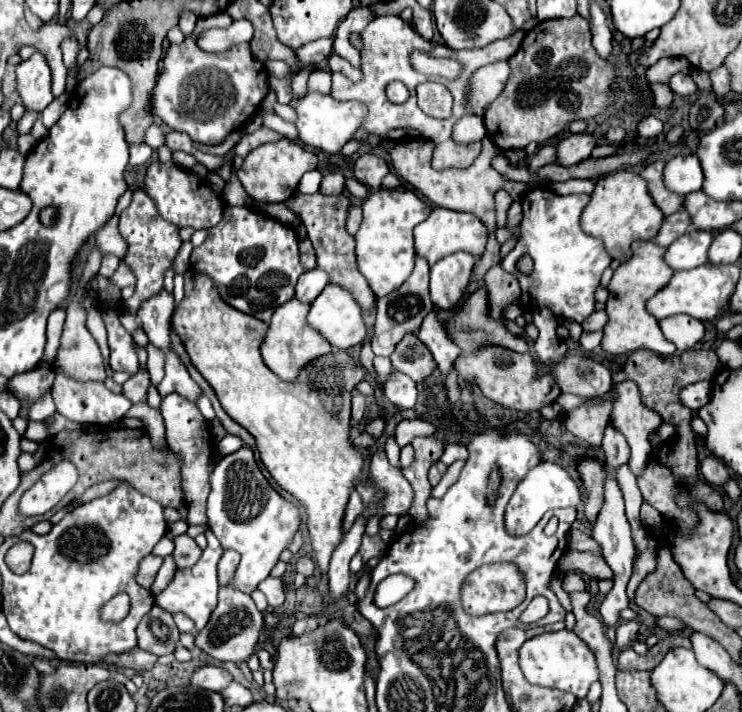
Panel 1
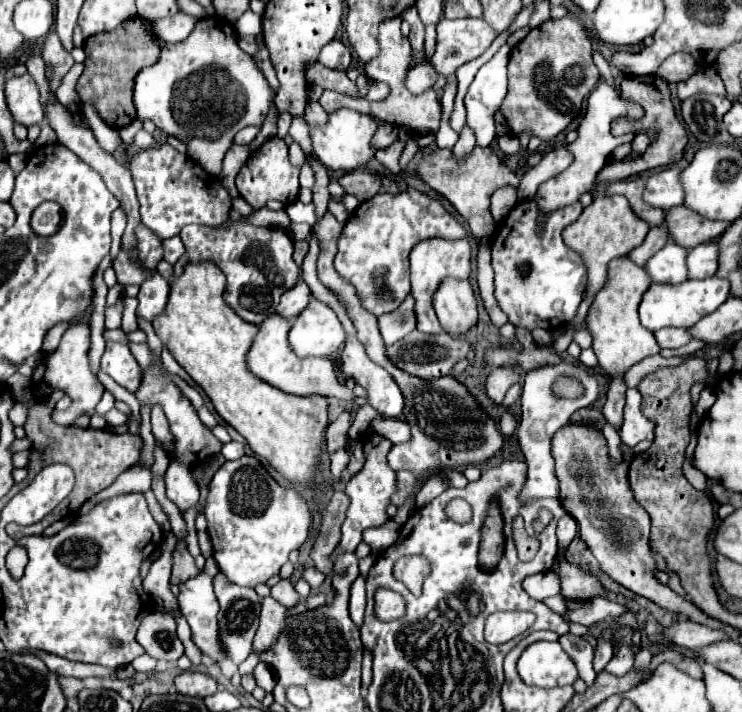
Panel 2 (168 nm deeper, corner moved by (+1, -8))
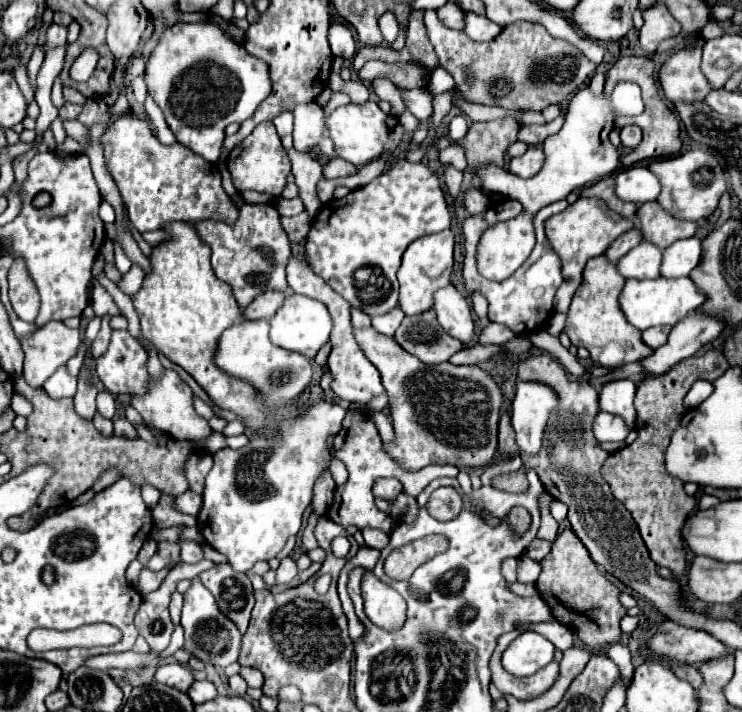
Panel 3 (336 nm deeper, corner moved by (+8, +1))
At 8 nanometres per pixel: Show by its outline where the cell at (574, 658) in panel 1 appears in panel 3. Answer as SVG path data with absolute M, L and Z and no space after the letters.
M535 631L519 635L503 653L503 667L515 677L529 677L553 661L555 647Z

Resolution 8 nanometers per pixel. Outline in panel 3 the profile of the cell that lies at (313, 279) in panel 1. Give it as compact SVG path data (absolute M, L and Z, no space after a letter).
M265 291L263 295L257 295L253 299L251 307L243 309L243 319L271 319L279 311L283 301L283 291Z

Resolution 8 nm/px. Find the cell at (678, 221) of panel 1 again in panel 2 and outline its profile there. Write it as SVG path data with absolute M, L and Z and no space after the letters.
M662 226L662 228L650 228L650 232L648 232L648 236L646 236L646 240L638 246L638 248L634 248L630 254L628 254L628 258L634 262L634 264L638 264L638 266L644 266L644 262L650 258L650 256L654 256L666 242L670 242L670 236L668 236L668 230Z

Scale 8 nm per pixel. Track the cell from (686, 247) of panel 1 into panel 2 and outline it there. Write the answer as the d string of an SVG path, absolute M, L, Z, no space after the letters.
M670 242L644 264L644 270L656 284L680 284L686 280L686 254L686 248Z

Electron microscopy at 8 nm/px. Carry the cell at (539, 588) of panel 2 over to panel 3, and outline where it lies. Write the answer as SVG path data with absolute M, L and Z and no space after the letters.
M507 559L507 561L503 561L503 577L505 577L509 583L515 583L515 581L517 581L517 559Z

